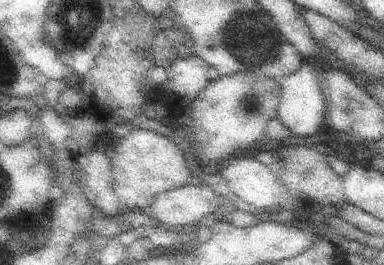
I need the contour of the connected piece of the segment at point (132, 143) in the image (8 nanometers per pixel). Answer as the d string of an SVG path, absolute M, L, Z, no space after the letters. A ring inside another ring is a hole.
M132 129L118 141L113 148L113 155L106 158L111 164L116 196L128 210L139 208L148 211L158 195L195 182L189 169L190 160L186 155L187 152L171 137L154 130Z

